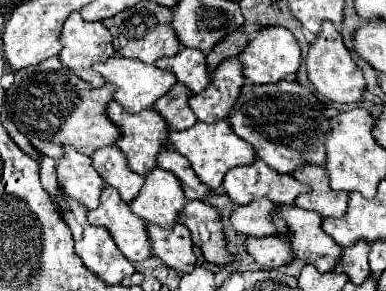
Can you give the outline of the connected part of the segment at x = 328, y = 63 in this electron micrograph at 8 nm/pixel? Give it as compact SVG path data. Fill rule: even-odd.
M323 22L323 32L321 32L319 40L315 44L311 44L311 48L309 48L307 74L309 74L309 80L313 82L313 86L317 88L317 92L321 92L323 96L327 96L333 102L341 102L341 104L361 102L363 92L367 90L367 82L363 78L361 68L353 62L351 52L343 44L341 32L331 22Z

